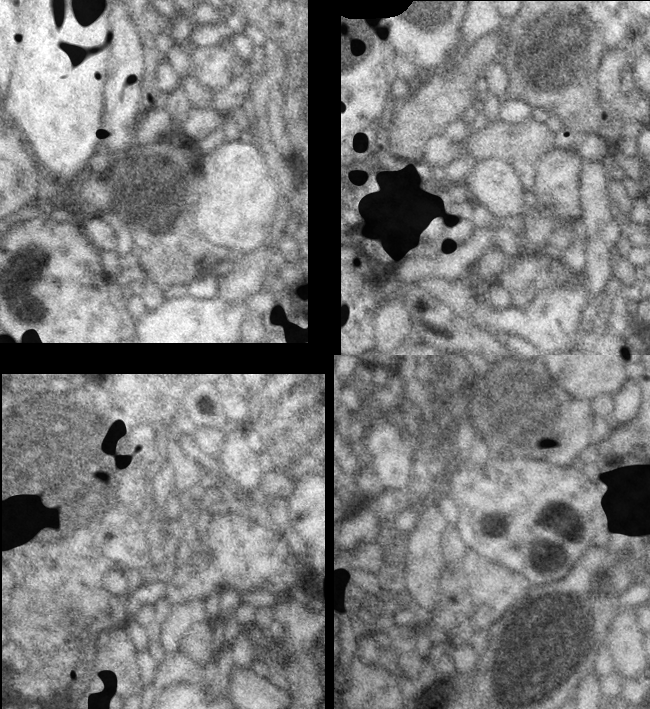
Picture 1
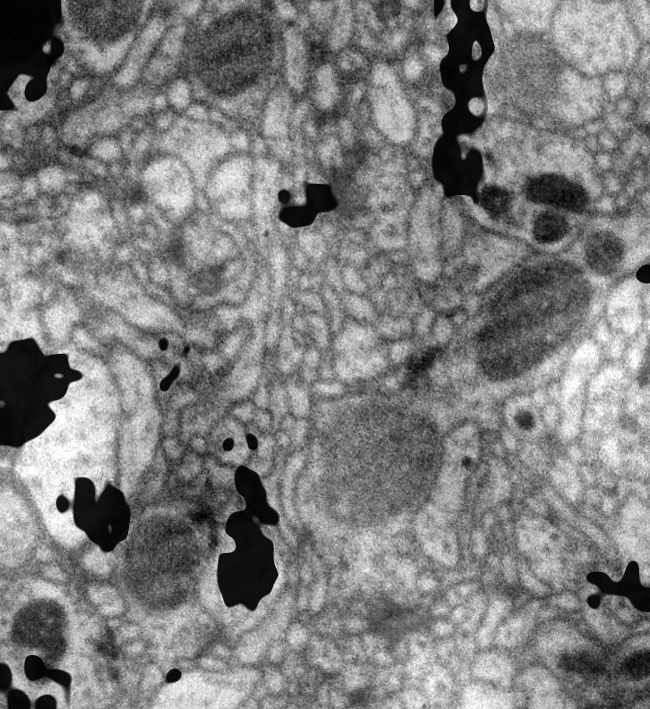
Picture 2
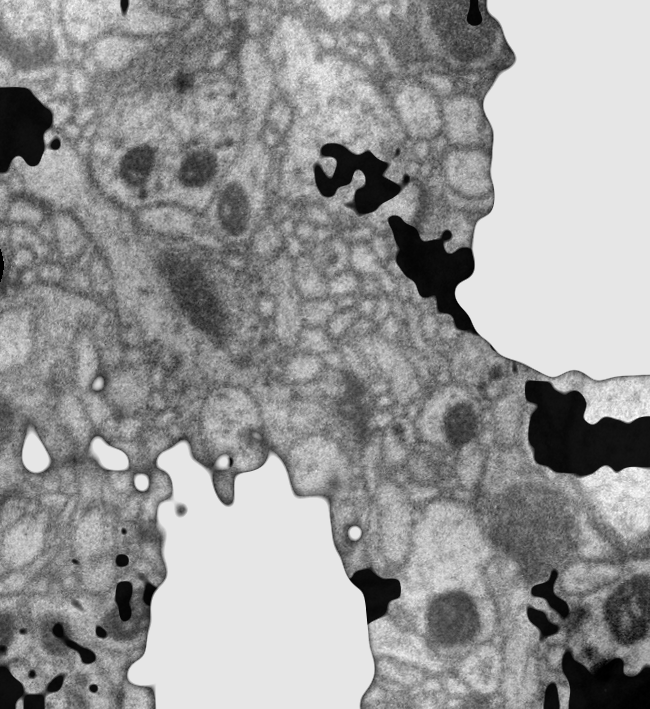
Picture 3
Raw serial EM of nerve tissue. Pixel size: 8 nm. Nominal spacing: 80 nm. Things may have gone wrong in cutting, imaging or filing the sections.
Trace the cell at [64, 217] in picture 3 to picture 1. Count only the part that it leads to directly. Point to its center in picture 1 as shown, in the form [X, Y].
[625, 639]

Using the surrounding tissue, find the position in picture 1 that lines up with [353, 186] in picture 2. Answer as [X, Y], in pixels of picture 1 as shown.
[353, 530]

